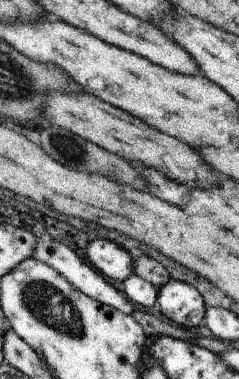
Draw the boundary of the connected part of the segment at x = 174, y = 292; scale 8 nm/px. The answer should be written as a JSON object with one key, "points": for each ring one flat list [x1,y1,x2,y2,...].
{"points":[[169,280,158,288,159,310,175,324,192,330,203,324,206,306,201,294,187,282]]}

